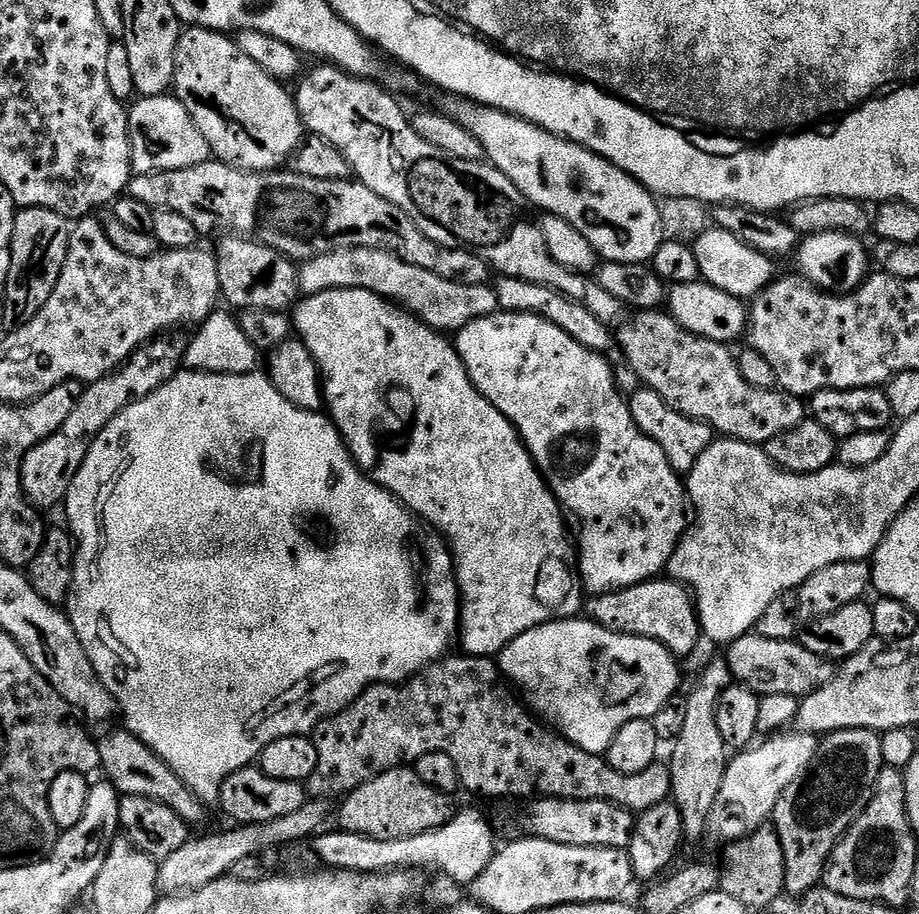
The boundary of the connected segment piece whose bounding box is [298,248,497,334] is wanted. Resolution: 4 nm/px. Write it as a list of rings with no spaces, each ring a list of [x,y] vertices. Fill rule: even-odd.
[[[343,248],[330,254],[322,254],[299,265],[300,291],[304,296],[313,296],[335,288],[361,288],[391,300],[393,304],[412,313],[430,328],[441,334],[455,334],[470,322],[497,311],[495,287],[462,286],[458,282],[446,282],[430,270],[410,266],[389,252],[377,248]]]

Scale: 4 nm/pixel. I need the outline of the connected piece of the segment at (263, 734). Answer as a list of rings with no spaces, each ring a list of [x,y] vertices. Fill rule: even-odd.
[[[181,370],[173,380],[166,382],[154,394],[126,406],[112,419],[98,434],[98,438],[90,446],[86,454],[86,462],[74,474],[74,482],[68,491],[68,499],[62,505],[63,511],[68,511],[67,527],[70,529],[73,540],[76,541],[76,561],[74,562],[74,574],[72,575],[72,590],[68,593],[66,611],[68,621],[74,626],[74,634],[78,634],[78,642],[82,642],[82,650],[86,650],[86,658],[90,658],[90,666],[98,674],[102,686],[110,690],[110,694],[116,700],[119,715],[124,715],[123,727],[140,739],[150,751],[162,758],[178,774],[178,778],[186,788],[205,804],[212,806],[219,801],[220,791],[224,780],[230,778],[238,770],[255,765],[260,759],[262,750],[270,746],[270,742],[278,742],[278,738],[290,738],[291,736],[311,737],[314,729],[327,720],[330,716],[336,716],[346,706],[353,704],[363,692],[373,684],[400,684],[406,682],[423,668],[435,664],[449,651],[447,650],[458,636],[460,627],[460,589],[456,587],[456,574],[452,563],[452,553],[449,552],[447,543],[439,535],[427,536],[423,532],[421,521],[413,516],[405,508],[397,496],[392,496],[382,486],[378,486],[373,480],[368,479],[364,472],[354,462],[354,458],[348,453],[348,447],[336,425],[327,415],[320,412],[307,412],[298,406],[294,406],[272,385],[271,380],[264,374],[250,376],[219,376],[209,372],[193,372]],[[140,624],[156,624],[152,632],[140,628]],[[152,648],[152,656],[156,659],[156,665],[152,668],[152,660],[148,656],[140,656],[140,652],[148,652]]]

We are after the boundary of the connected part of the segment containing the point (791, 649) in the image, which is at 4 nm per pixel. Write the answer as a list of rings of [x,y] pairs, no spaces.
[[[749,634],[733,640],[727,645],[726,652],[733,681],[746,686],[759,697],[790,694],[803,698],[830,682],[834,675],[833,661],[824,660],[818,654],[810,654],[810,650],[806,650],[796,640],[775,640]]]

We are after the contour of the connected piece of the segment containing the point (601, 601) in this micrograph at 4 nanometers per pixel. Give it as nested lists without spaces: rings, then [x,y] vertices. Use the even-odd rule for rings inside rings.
[[[657,578],[647,580],[641,584],[635,584],[629,588],[620,588],[617,592],[602,592],[593,595],[586,604],[587,619],[592,620],[595,624],[600,624],[606,630],[626,634],[627,636],[641,636],[650,638],[662,646],[671,650],[672,655],[677,658],[688,656],[702,641],[700,631],[700,620],[696,617],[696,606],[691,592],[683,585],[676,583],[671,578]]]

